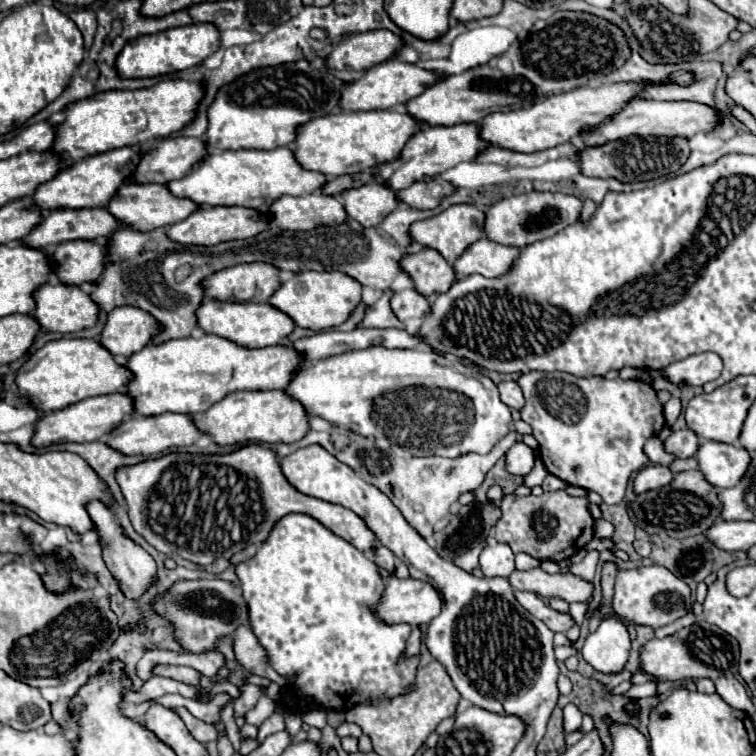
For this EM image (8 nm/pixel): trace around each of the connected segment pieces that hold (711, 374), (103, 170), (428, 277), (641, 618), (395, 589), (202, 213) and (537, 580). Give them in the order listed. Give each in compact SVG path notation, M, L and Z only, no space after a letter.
M703 352L697 356L687 356L677 364L669 364L669 368L665 368L663 374L677 388L687 388L687 386L703 386L705 382L715 380L717 376L721 376L721 368L723 362L717 354Z
M125 146L109 152L101 152L97 156L87 156L85 160L77 160L67 168L61 168L51 180L37 186L33 194L33 204L43 210L57 210L57 208L101 208L105 206L117 192L117 188L125 182L131 174L131 158L135 158L135 150Z
M421 250L417 254L407 254L399 260L401 270L411 278L415 290L423 296L443 294L455 282L453 266L437 250Z
M657 564L621 570L617 574L613 608L619 616L623 616L639 626L649 626L649 628L657 630L665 624L675 622L677 618L685 616L687 612L691 612L691 590L683 580L679 580L667 568L657 566Z
M393 578L385 584L381 600L371 608L383 624L429 624L441 612L441 596L421 580Z
M217 206L217 208L197 208L191 216L187 216L185 220L171 224L167 230L169 240L179 242L179 244L195 244L195 246L213 246L219 242L227 242L227 240L241 240L241 238L251 238L257 236L259 232L263 232L269 226L267 218L261 214L255 214L255 210L251 208L237 208L237 206Z
M533 568L527 572L515 570L509 576L509 584L515 590L529 590L541 598L561 598L569 604L587 602L593 594L593 584L585 582L573 574L547 574L541 568Z

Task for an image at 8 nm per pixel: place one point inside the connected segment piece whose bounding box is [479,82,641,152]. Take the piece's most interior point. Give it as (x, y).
(555, 120)

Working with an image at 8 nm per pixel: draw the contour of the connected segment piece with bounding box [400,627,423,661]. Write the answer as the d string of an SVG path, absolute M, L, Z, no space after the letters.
M414 627L406 643L406 652L400 657L400 661L419 653L422 645L422 634L418 627Z

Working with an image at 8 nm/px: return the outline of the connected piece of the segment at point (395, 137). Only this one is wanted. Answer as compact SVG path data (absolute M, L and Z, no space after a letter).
M369 110L369 112L333 112L301 124L293 154L305 170L321 172L327 178L369 170L385 160L395 160L405 140L419 130L419 124L401 110Z

